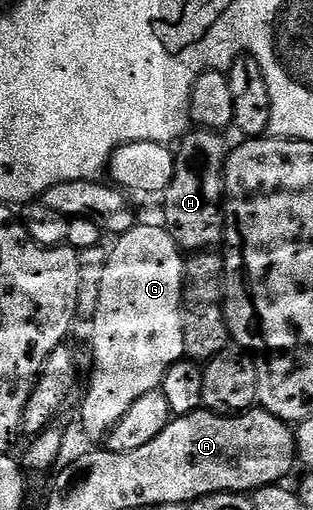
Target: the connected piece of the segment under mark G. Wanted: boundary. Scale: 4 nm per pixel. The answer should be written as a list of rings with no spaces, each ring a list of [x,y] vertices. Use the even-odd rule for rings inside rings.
[[[137,225],[131,227],[128,232],[119,236],[115,240],[112,252],[108,255],[108,260],[104,263],[104,272],[100,275],[100,296],[96,299],[96,320],[92,323],[92,380],[88,383],[88,393],[84,397],[84,404],[80,407],[80,423],[84,426],[84,431],[92,439],[103,440],[108,432],[122,421],[122,413],[138,401],[145,393],[161,390],[166,373],[175,363],[181,362],[185,358],[184,353],[184,264],[185,256],[182,249],[174,241],[174,237],[163,226],[143,227]]]

